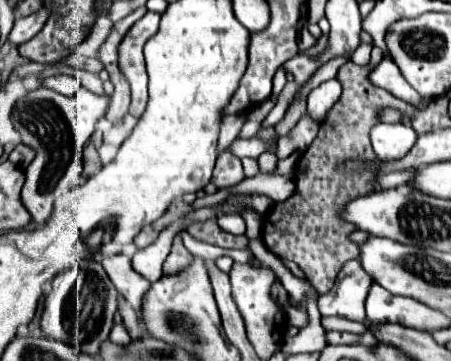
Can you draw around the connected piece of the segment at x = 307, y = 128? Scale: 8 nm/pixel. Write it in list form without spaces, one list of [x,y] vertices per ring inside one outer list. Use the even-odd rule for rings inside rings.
[[[304,115],[288,137],[278,139],[276,157],[286,159],[294,151],[306,151],[306,147],[310,147],[310,143],[314,141],[316,135],[318,135],[318,123],[312,121],[308,115]]]

